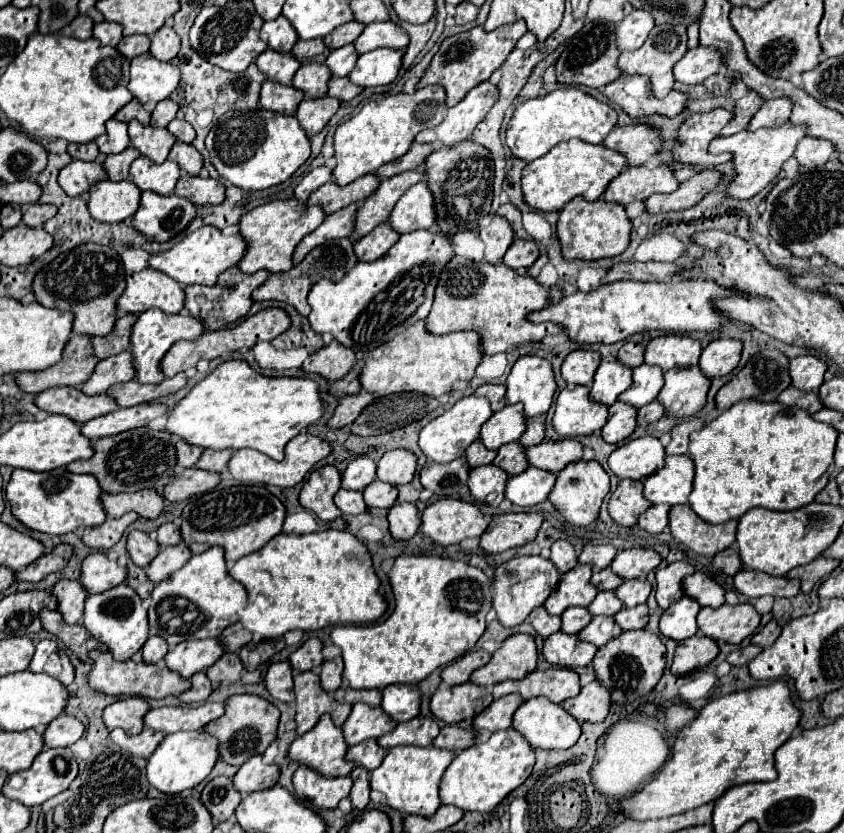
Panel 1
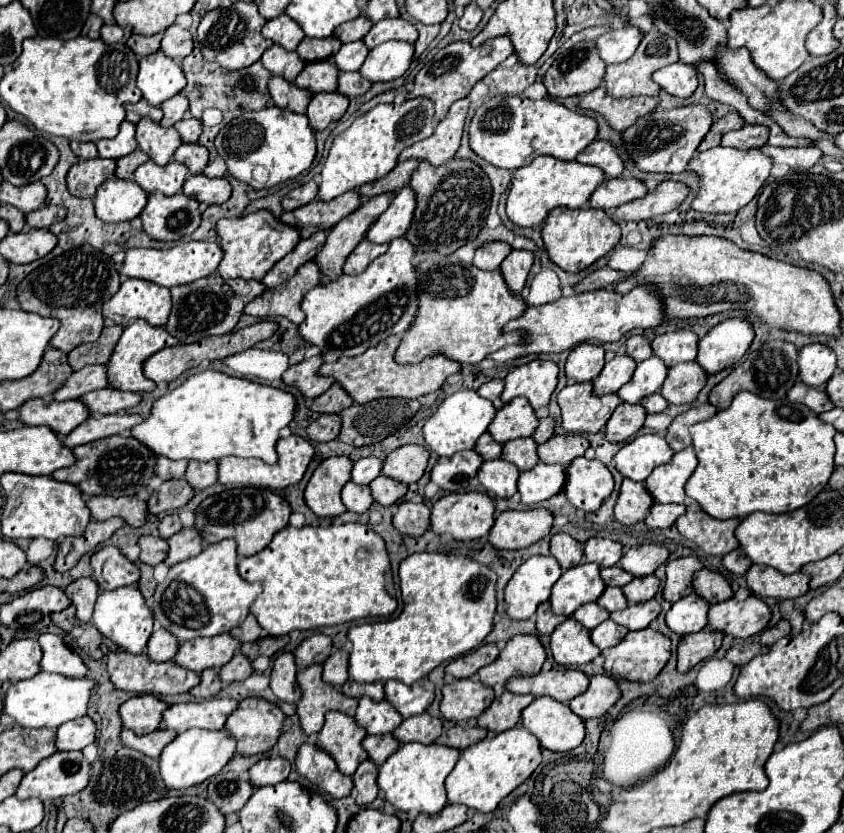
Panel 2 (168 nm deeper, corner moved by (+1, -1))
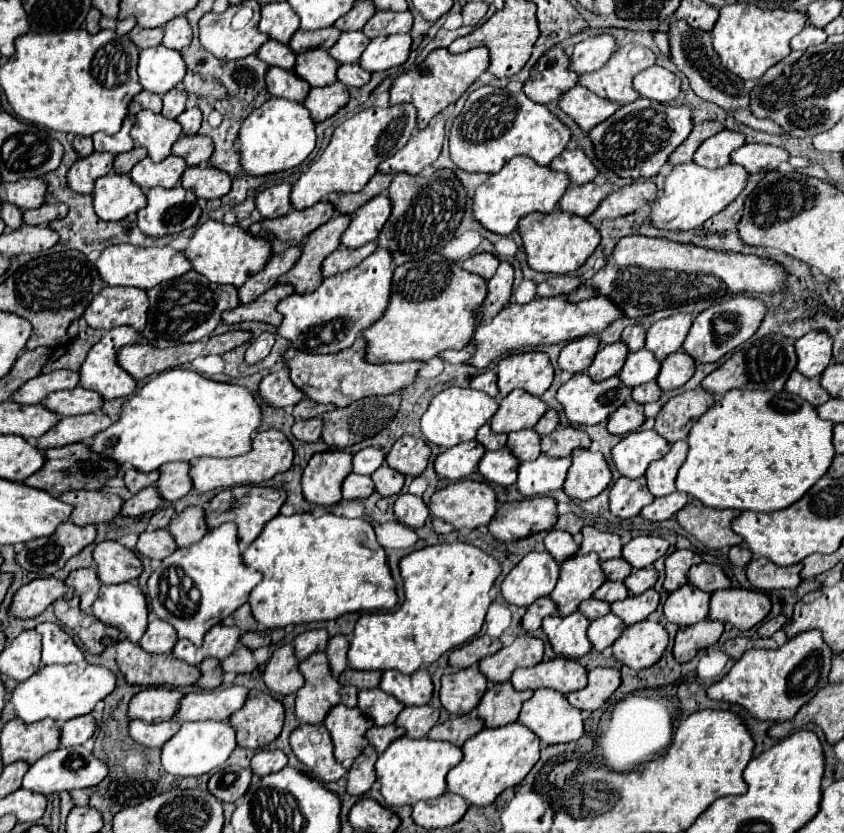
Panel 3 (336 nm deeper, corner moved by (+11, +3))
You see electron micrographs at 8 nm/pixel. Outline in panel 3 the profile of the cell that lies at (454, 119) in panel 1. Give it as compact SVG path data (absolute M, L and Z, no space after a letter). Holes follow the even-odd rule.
M437 115L429 121L429 125L413 135L407 145L387 161L383 161L377 171L379 173L407 173L419 175L423 167L431 165L443 147L443 115Z

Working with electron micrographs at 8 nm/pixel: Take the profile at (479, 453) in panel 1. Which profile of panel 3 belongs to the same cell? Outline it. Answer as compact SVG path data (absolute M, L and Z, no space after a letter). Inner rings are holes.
M483 425L477 433L477 441L481 441L481 445L487 449L487 451L495 451L495 449L501 449L505 447L507 443L507 435L505 433L493 433L491 431L491 425Z

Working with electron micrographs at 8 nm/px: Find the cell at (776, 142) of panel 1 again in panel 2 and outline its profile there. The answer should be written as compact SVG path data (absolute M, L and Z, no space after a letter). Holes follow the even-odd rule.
M717 145L703 153L695 153L689 169L701 175L701 189L693 201L693 209L703 213L731 213L745 207L769 177L773 159L761 149L735 149Z

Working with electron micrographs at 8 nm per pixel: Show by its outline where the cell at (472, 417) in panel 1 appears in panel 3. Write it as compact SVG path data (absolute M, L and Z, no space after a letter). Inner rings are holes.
M461 387L445 389L431 399L429 409L425 411L421 419L423 437L441 449L449 449L461 441L471 441L475 439L479 427L483 427L497 413L497 405L499 401L495 397L489 397L483 391L473 391L469 387L467 389L461 389Z

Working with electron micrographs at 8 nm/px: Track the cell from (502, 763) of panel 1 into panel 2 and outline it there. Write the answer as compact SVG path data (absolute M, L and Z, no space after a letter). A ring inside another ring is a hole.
M521 727L507 729L503 733L487 735L483 741L467 747L455 769L449 773L445 781L447 801L465 805L473 811L495 811L501 799L505 799L513 789L517 789L541 763L541 747L539 741Z

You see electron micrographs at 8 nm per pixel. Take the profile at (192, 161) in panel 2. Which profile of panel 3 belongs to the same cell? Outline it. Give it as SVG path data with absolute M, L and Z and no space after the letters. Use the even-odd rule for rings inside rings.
M181 135L173 145L173 153L185 157L187 165L203 165L213 155L213 141L205 135Z

